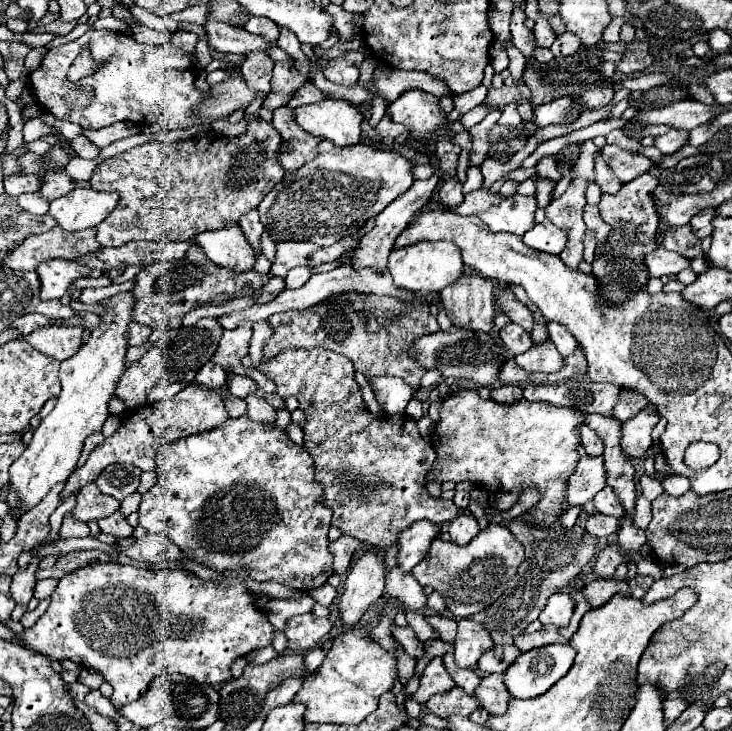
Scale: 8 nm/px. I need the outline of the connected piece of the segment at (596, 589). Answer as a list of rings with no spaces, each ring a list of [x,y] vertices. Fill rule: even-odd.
[[[596,579],[592,583],[588,583],[582,589],[586,601],[590,603],[590,607],[602,607],[604,603],[610,601],[612,595],[622,593],[622,595],[630,595],[630,587],[626,581],[616,581],[616,579]]]

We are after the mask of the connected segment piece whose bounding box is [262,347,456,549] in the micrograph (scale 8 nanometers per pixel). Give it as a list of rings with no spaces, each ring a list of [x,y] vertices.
[[[286,349],[272,361],[262,363],[262,373],[278,387],[278,395],[294,395],[300,409],[306,413],[304,425],[304,449],[312,455],[316,467],[316,481],[324,487],[324,505],[332,507],[332,525],[344,535],[360,539],[364,545],[384,549],[398,539],[398,533],[420,519],[428,519],[436,525],[452,521],[456,517],[456,505],[442,497],[432,497],[426,491],[426,473],[436,461],[436,451],[426,443],[416,427],[416,421],[408,415],[372,415],[360,395],[360,387],[354,379],[354,363],[328,349]]]

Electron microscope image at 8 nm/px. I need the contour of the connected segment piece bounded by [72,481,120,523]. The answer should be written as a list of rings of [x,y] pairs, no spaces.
[[[88,483],[86,487],[80,489],[78,493],[78,503],[76,507],[72,509],[74,517],[78,521],[98,521],[98,519],[104,519],[104,517],[110,517],[112,513],[116,513],[120,509],[120,501],[110,497],[110,495],[104,495],[96,483]]]

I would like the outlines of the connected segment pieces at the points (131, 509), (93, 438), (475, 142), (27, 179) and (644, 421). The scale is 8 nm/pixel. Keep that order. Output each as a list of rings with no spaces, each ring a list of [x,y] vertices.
[[[134,493],[134,495],[128,495],[124,501],[122,501],[122,513],[128,517],[130,513],[136,513],[138,511],[138,505],[140,505],[140,493]]]
[[[96,432],[96,433],[93,433],[92,435],[88,436],[84,442],[84,447],[83,447],[81,456],[77,462],[76,467],[82,466],[85,463],[85,461],[88,459],[88,456],[91,453],[91,451],[96,446],[101,444],[104,439],[105,439],[105,437],[102,435],[101,432]]]
[[[490,109],[490,113],[470,129],[472,135],[472,155],[470,161],[474,161],[474,167],[480,167],[488,155],[488,131],[496,125],[500,119],[500,109]]]
[[[12,175],[4,179],[6,193],[18,197],[22,193],[38,193],[42,187],[42,179],[36,175]]]
[[[642,409],[636,417],[622,423],[622,449],[630,457],[642,457],[644,451],[652,445],[652,429],[658,423],[658,415],[652,415],[650,409]]]

